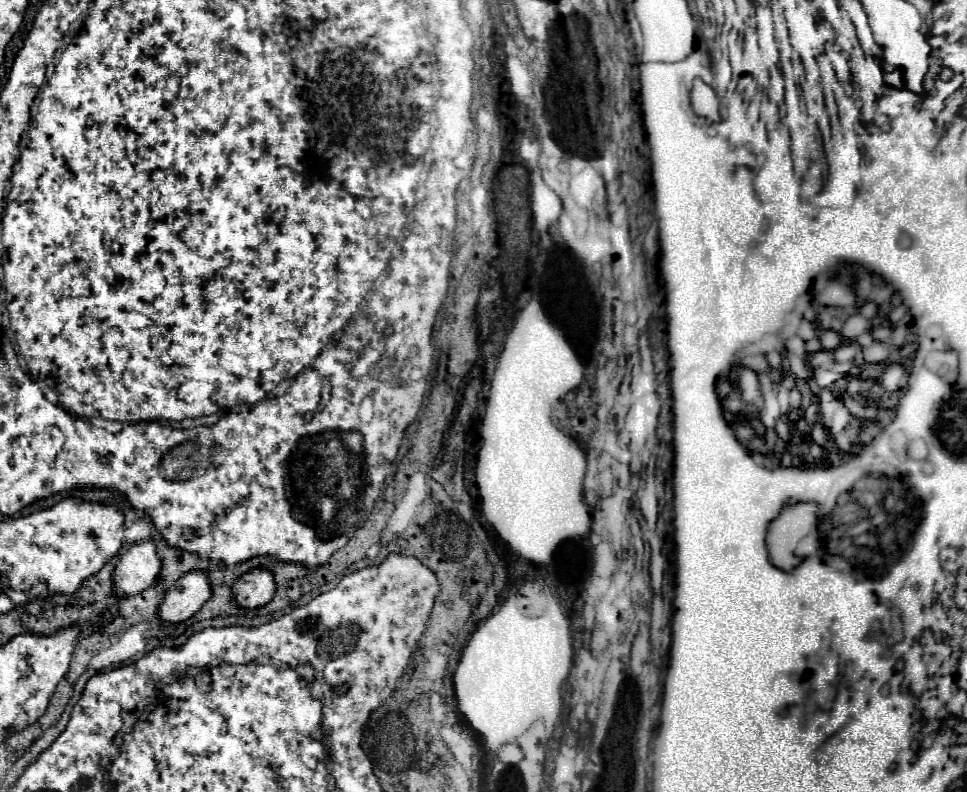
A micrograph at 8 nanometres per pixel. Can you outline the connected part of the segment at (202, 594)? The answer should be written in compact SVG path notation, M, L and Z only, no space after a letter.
M190 570L176 580L160 606L160 618L164 622L184 622L212 596L210 580L204 570Z

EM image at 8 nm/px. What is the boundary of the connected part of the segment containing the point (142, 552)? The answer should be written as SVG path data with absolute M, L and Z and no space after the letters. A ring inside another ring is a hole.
M144 540L130 546L120 556L116 572L112 574L116 584L116 596L140 594L144 588L152 586L152 582L160 574L160 568L162 560L152 540Z

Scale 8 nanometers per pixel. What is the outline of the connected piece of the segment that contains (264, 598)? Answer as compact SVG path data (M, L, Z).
M254 568L236 580L236 602L244 608L258 608L272 600L276 592L276 580L270 570Z

